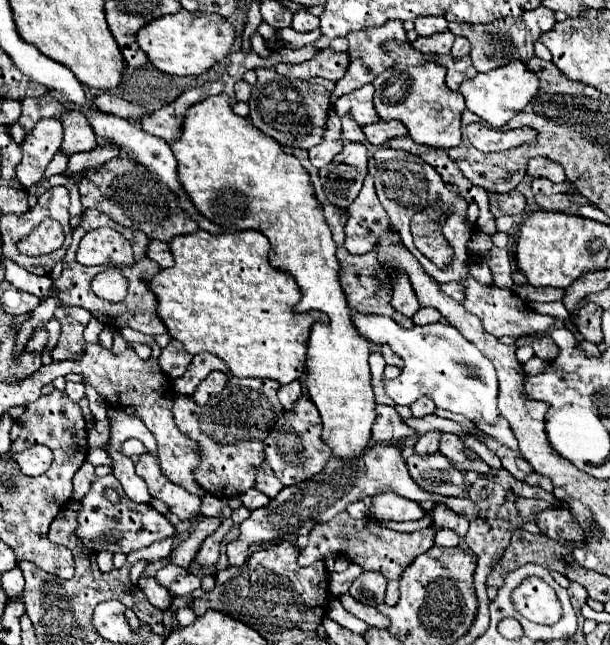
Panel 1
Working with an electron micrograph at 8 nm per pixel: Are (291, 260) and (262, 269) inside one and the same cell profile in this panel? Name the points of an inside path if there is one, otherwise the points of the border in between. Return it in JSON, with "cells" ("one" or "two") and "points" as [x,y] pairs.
{"cells":"two","points":[[267,239],[270,243],[269,261],[271,265],[290,273],[296,281],[296,286],[299,287]]}

